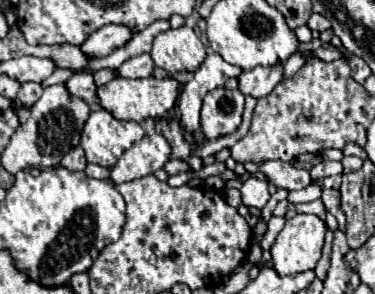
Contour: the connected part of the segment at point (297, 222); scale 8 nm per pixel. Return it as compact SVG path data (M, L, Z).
M295 214L279 232L271 248L273 268L281 274L313 270L321 258L327 224L315 214Z

